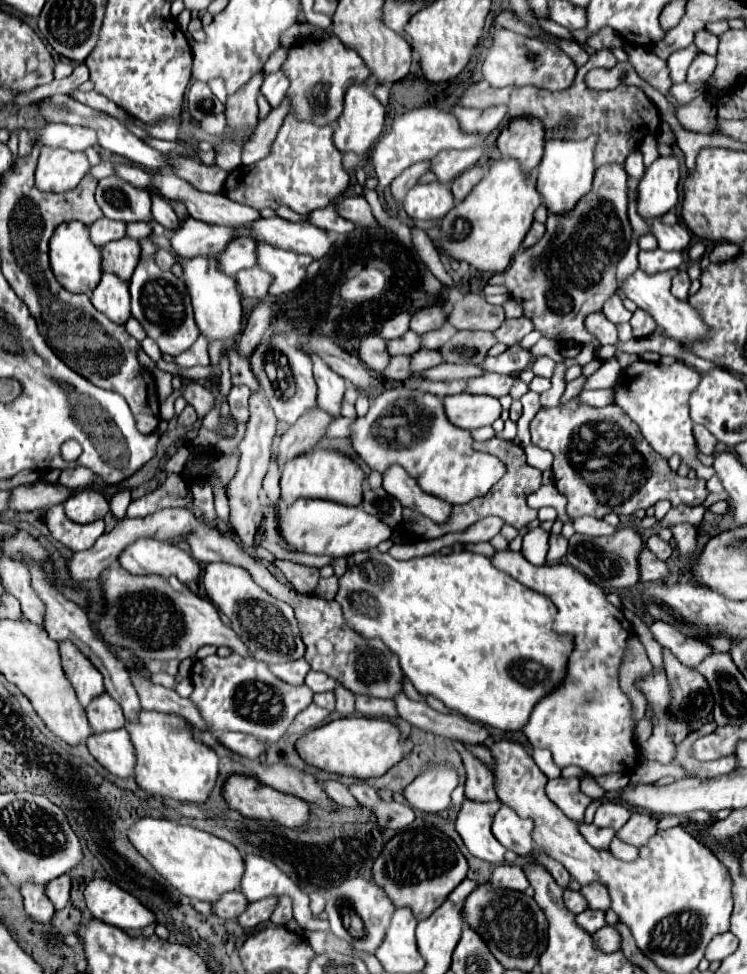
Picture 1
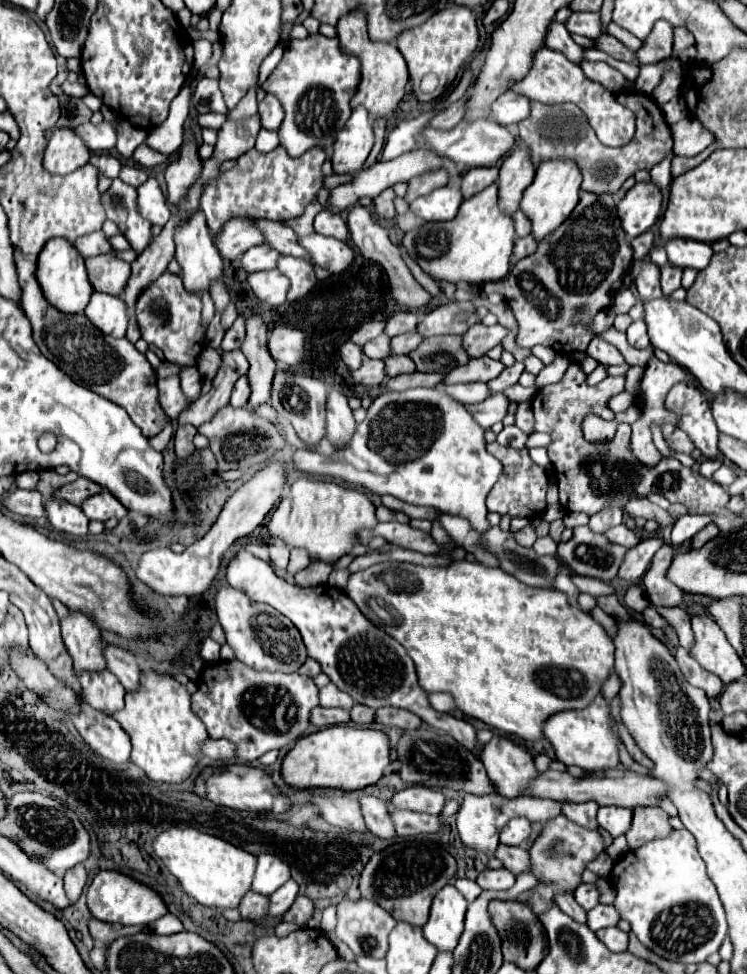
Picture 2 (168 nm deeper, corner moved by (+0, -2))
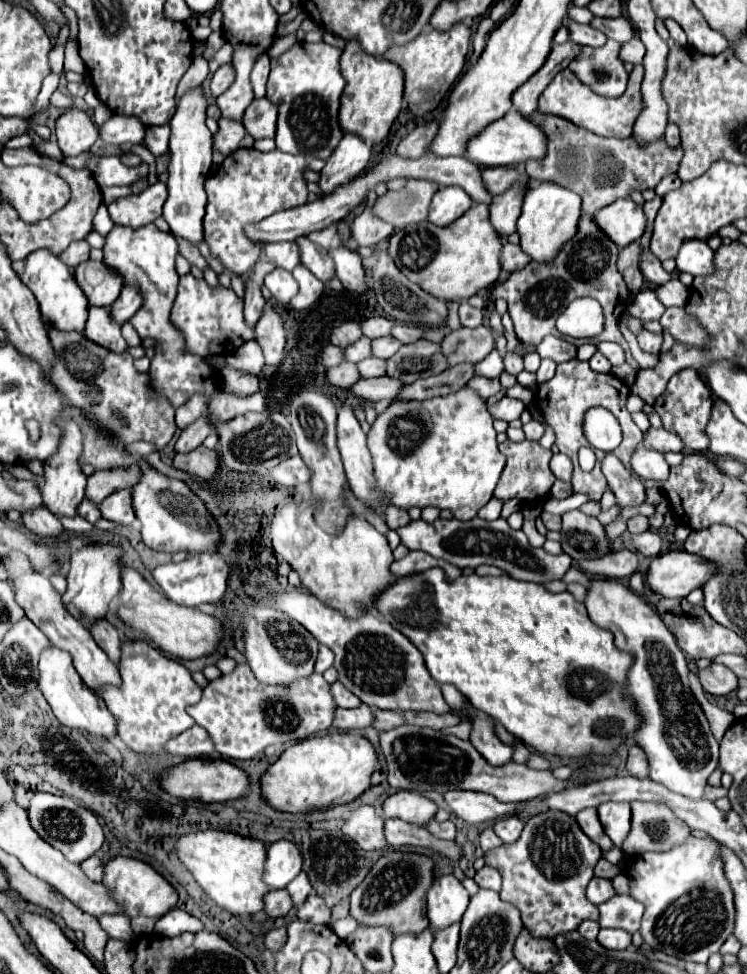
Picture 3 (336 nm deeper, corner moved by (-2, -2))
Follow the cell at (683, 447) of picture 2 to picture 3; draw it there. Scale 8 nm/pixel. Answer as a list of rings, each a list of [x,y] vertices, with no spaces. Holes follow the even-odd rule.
[[[653,427],[645,433],[645,447],[661,451],[661,453],[683,451],[683,443],[681,443],[681,439],[677,439],[677,435],[669,433],[665,429],[653,429]]]

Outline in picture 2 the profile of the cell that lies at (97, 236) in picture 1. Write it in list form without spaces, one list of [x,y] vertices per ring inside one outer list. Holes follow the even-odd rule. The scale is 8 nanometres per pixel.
[[[95,231],[95,233],[89,233],[89,235],[79,237],[79,239],[75,241],[75,247],[77,247],[77,251],[79,251],[83,257],[95,257],[95,255],[113,251],[113,247],[111,247],[111,243],[109,243],[109,237],[107,237],[103,231]]]

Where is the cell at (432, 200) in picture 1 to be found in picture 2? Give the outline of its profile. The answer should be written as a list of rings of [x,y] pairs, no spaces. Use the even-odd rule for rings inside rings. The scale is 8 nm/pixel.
[[[447,185],[411,201],[411,211],[425,221],[451,221],[457,215],[461,201],[459,187]]]

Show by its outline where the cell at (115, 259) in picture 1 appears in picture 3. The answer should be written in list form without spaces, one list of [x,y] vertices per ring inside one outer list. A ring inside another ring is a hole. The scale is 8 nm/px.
[[[97,261],[81,263],[73,275],[91,307],[109,307],[123,287],[121,277]]]

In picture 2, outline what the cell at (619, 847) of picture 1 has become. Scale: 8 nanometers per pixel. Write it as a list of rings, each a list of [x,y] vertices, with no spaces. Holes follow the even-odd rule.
[[[625,835],[615,837],[615,839],[613,839],[613,843],[605,849],[605,853],[607,853],[613,861],[617,861],[619,857],[623,857],[627,851],[629,851],[629,845],[627,845],[627,841],[625,841]]]

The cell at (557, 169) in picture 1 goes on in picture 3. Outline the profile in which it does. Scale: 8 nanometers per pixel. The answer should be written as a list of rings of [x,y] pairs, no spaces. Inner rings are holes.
[[[543,183],[539,187],[529,189],[523,199],[523,213],[517,221],[519,245],[523,253],[529,255],[531,261],[549,263],[563,249],[563,245],[577,233],[579,215],[581,215],[581,197],[577,193],[557,187],[553,183]]]

